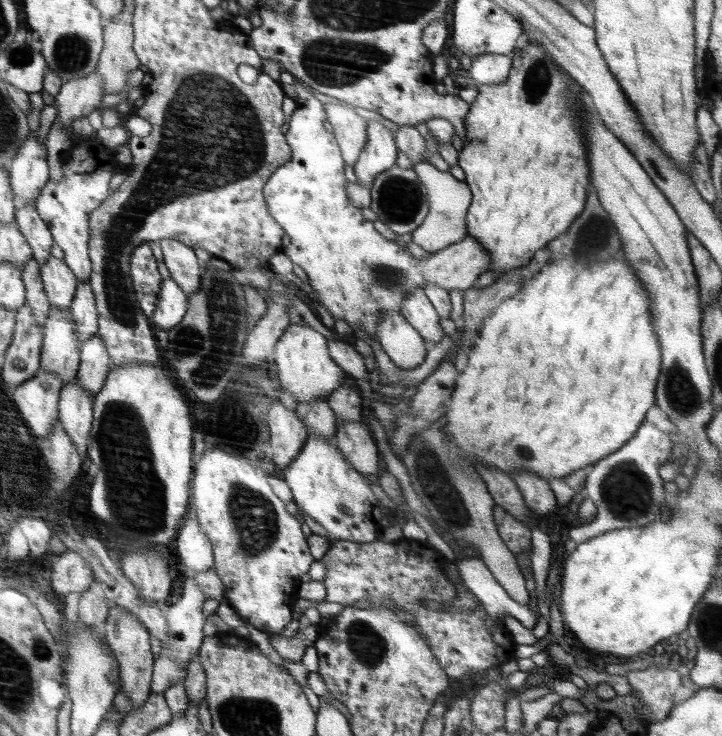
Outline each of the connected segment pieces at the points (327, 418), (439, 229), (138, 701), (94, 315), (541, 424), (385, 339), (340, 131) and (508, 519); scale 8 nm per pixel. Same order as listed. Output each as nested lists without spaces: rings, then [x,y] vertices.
[[[318,397],[316,401],[300,401],[296,411],[304,419],[309,435],[320,435],[335,440],[336,415],[330,405],[329,397]]]
[[[424,160],[414,164],[414,171],[428,189],[429,214],[422,221],[422,225],[412,232],[412,242],[430,253],[461,242],[468,235],[466,214],[473,198],[470,187],[449,172],[438,170]]]
[[[116,604],[110,609],[107,621],[107,633],[110,646],[117,654],[122,665],[123,692],[135,703],[135,710],[147,705],[153,693],[153,679],[157,658],[152,650],[152,633],[149,626],[133,611],[125,606]]]
[[[91,282],[81,283],[70,312],[74,313],[74,317],[78,321],[78,335],[80,335],[82,350],[83,344],[99,332],[100,313]]]
[[[622,248],[614,258],[602,260],[598,264],[578,264],[574,256],[561,260],[559,263],[548,263],[524,283],[522,289],[504,299],[490,317],[484,319],[479,336],[468,351],[466,370],[456,378],[456,386],[452,392],[452,400],[446,404],[446,412],[441,418],[446,418],[444,431],[448,437],[454,436],[454,442],[462,456],[468,462],[480,462],[488,466],[496,466],[504,472],[512,472],[516,468],[528,468],[549,482],[552,478],[564,478],[568,474],[581,469],[590,468],[596,461],[618,450],[626,441],[630,440],[646,412],[654,406],[654,390],[658,382],[661,367],[661,352],[658,336],[652,327],[652,313],[650,313],[650,295],[641,279],[634,274],[635,269],[629,264]]]
[[[400,311],[382,313],[376,336],[384,352],[399,368],[413,369],[426,358],[425,341]]]
[[[326,104],[326,114],[329,114],[331,132],[337,135],[338,142],[341,143],[346,164],[354,166],[368,141],[368,121],[356,114],[354,109],[340,104]]]
[[[498,505],[493,508],[493,521],[496,522],[500,538],[514,556],[523,551],[532,554],[531,530],[526,525],[518,522],[513,515]]]

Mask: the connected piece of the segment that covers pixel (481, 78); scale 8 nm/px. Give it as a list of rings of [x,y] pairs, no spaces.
[[[480,54],[472,60],[469,77],[476,84],[502,83],[508,77],[511,66],[512,54]]]

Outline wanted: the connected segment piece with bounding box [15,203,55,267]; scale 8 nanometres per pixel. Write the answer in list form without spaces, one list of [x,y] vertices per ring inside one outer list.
[[[27,204],[24,208],[18,208],[16,222],[22,228],[22,232],[29,239],[33,247],[35,257],[45,266],[52,254],[55,237],[46,220],[42,219],[36,204]]]

